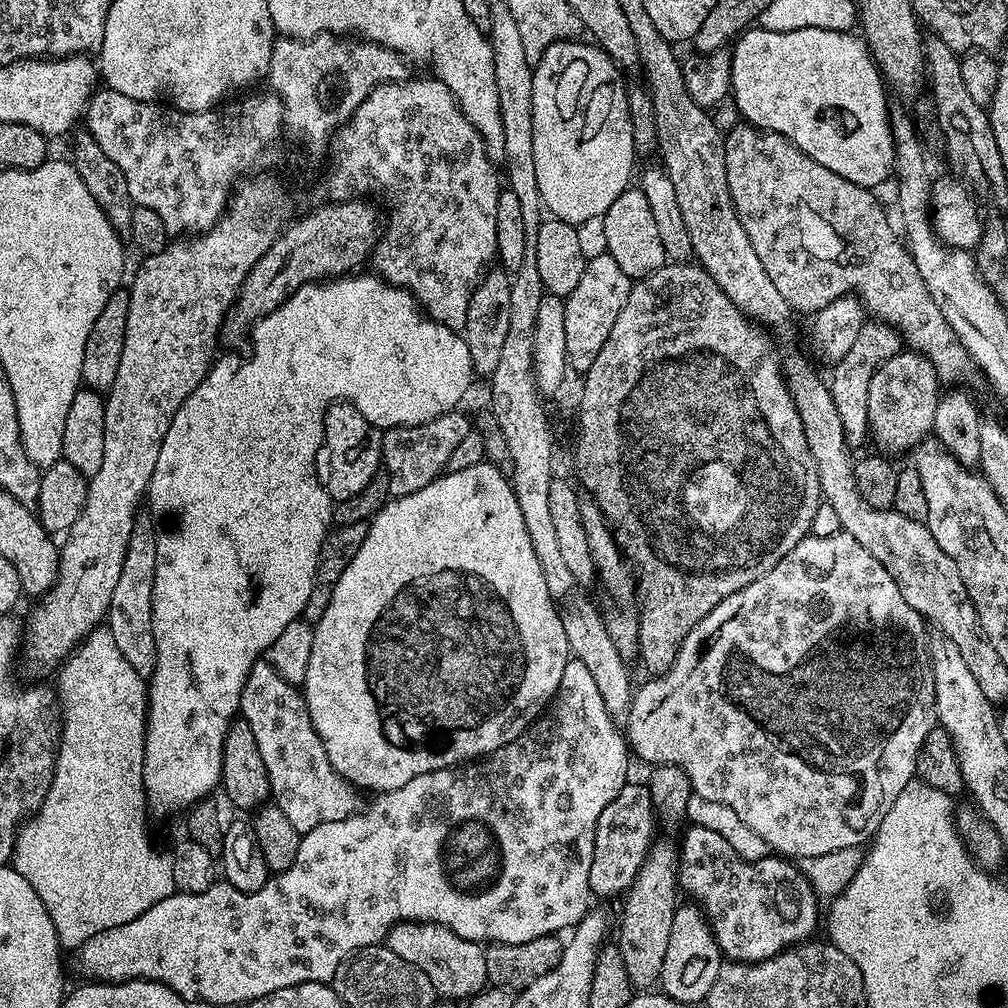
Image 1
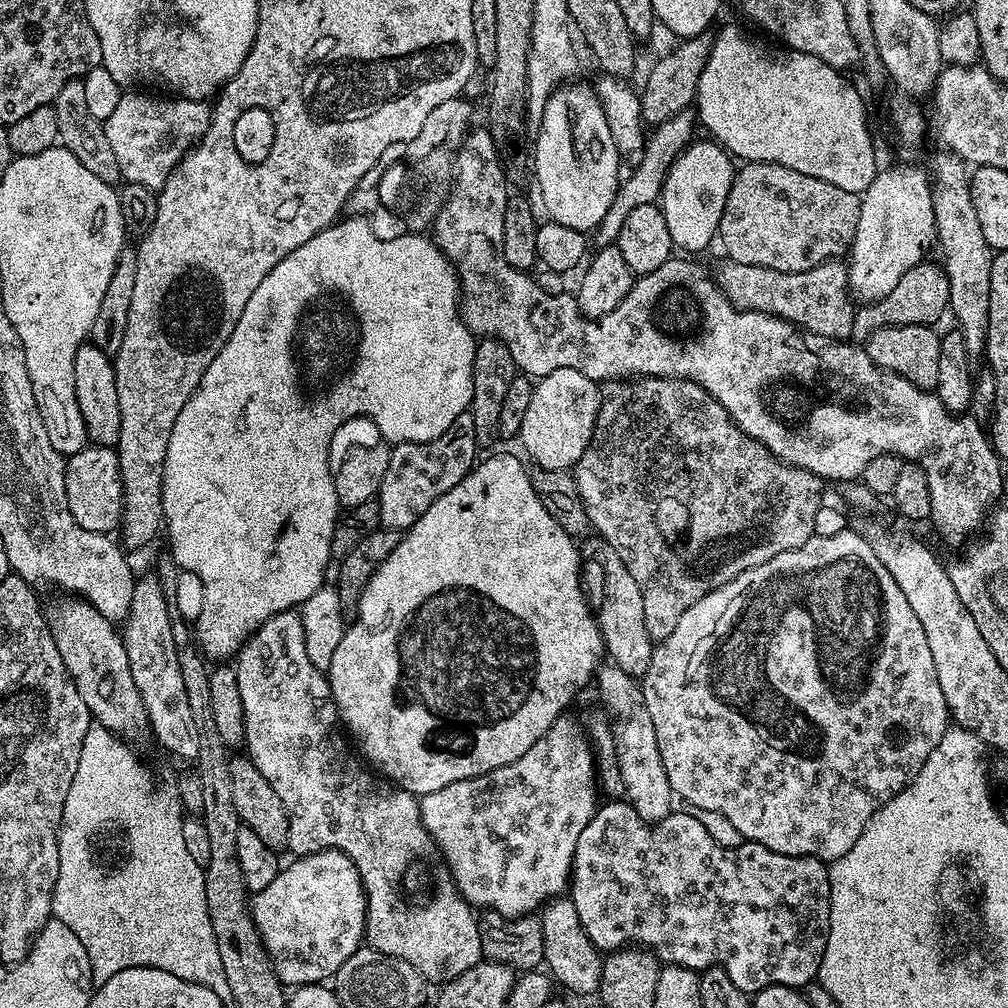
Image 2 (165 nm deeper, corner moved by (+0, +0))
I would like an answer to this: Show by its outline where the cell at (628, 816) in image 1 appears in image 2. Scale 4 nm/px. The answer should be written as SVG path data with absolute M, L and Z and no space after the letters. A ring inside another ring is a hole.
M620 800L614 801L613 804L601 803L597 807L594 818L586 822L586 830L582 830L578 838L572 863L570 899L574 902L574 910L578 910L578 922L582 922L582 930L586 930L590 942L594 942L594 946L599 948L601 953L607 954L629 946L643 946L655 950L664 964L681 964L697 970L716 965L730 976L730 981L734 982L740 991L747 994L761 992L775 984L800 990L819 977L820 963L830 930L830 878L825 861L816 860L813 856L778 854L766 846L751 842L742 842L737 848L724 848L714 842L714 838L710 838L706 826L702 826L702 822L698 822L698 818L691 811L674 810L666 818L649 822L640 817L638 810L634 810L631 803Z

